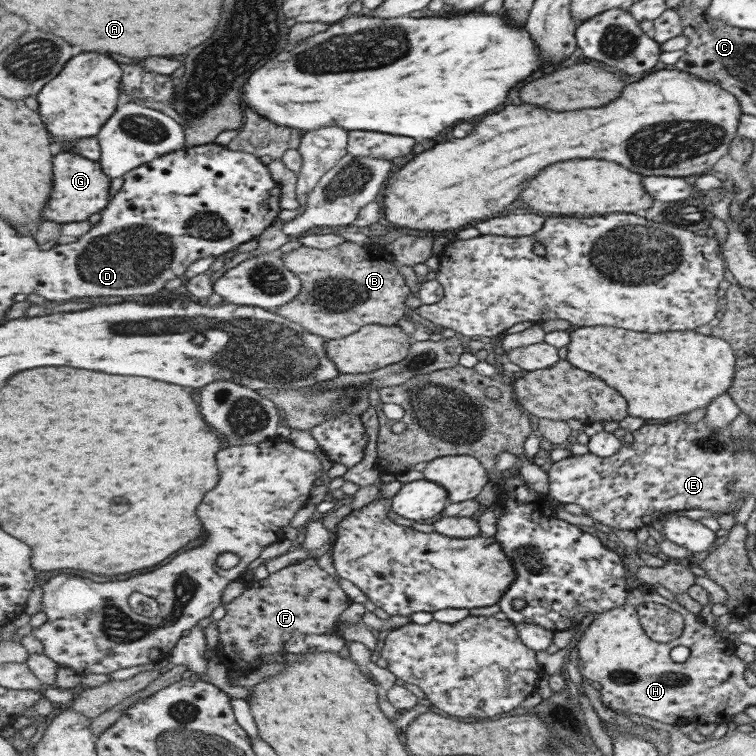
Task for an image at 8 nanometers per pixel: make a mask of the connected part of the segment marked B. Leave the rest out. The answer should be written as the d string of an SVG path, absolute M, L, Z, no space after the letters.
M345 241L329 249L302 245L287 254L276 253L297 276L303 276L303 292L299 292L299 300L295 302L297 306L303 304L301 308L305 308L305 312L313 312L313 318L289 318L289 320L301 324L309 332L327 339L342 339L355 334L369 324L395 326L399 324L401 318L405 318L407 298L411 296L411 288L405 276L399 272L398 262L393 253L386 248L376 246L374 242L363 245Z

